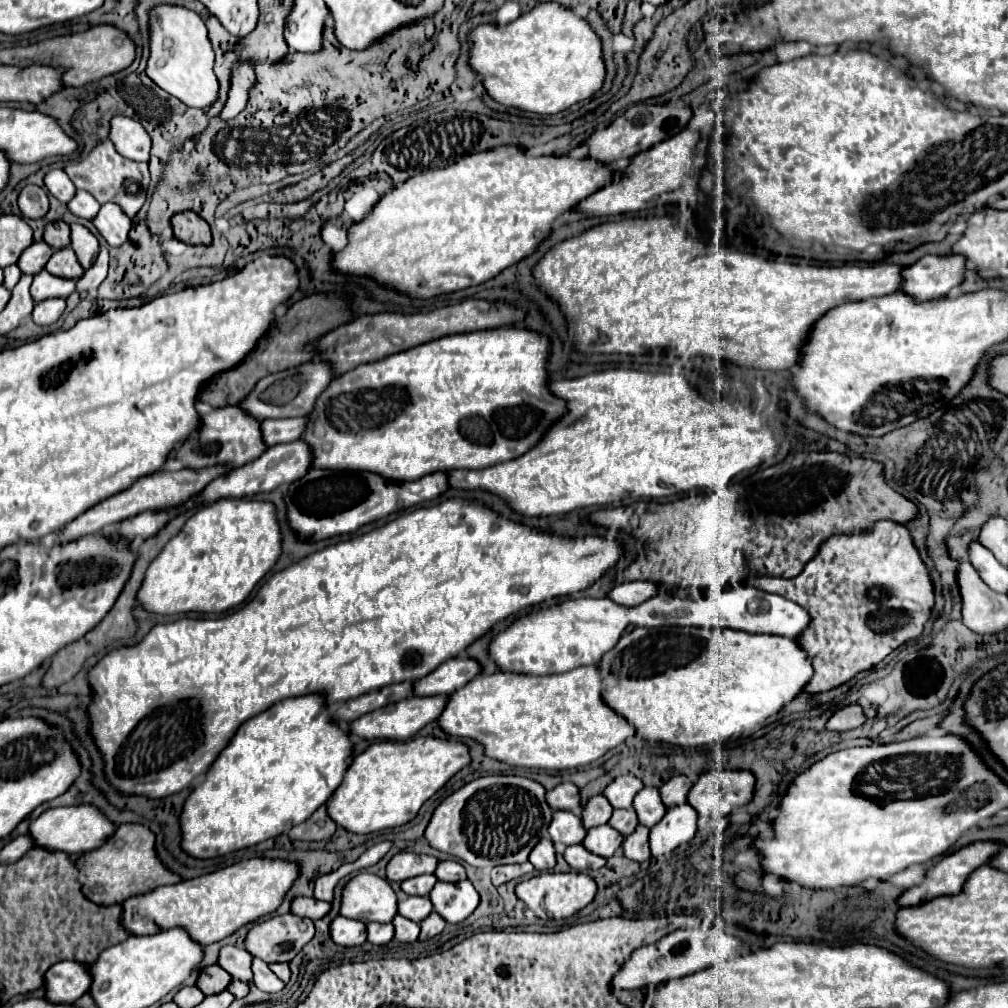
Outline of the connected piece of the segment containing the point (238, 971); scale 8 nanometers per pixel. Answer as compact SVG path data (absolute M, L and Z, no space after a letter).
M223 946L219 950L219 960L217 964L229 972L235 980L249 982L253 972L251 972L251 960L253 956L245 948L235 948L235 946Z

